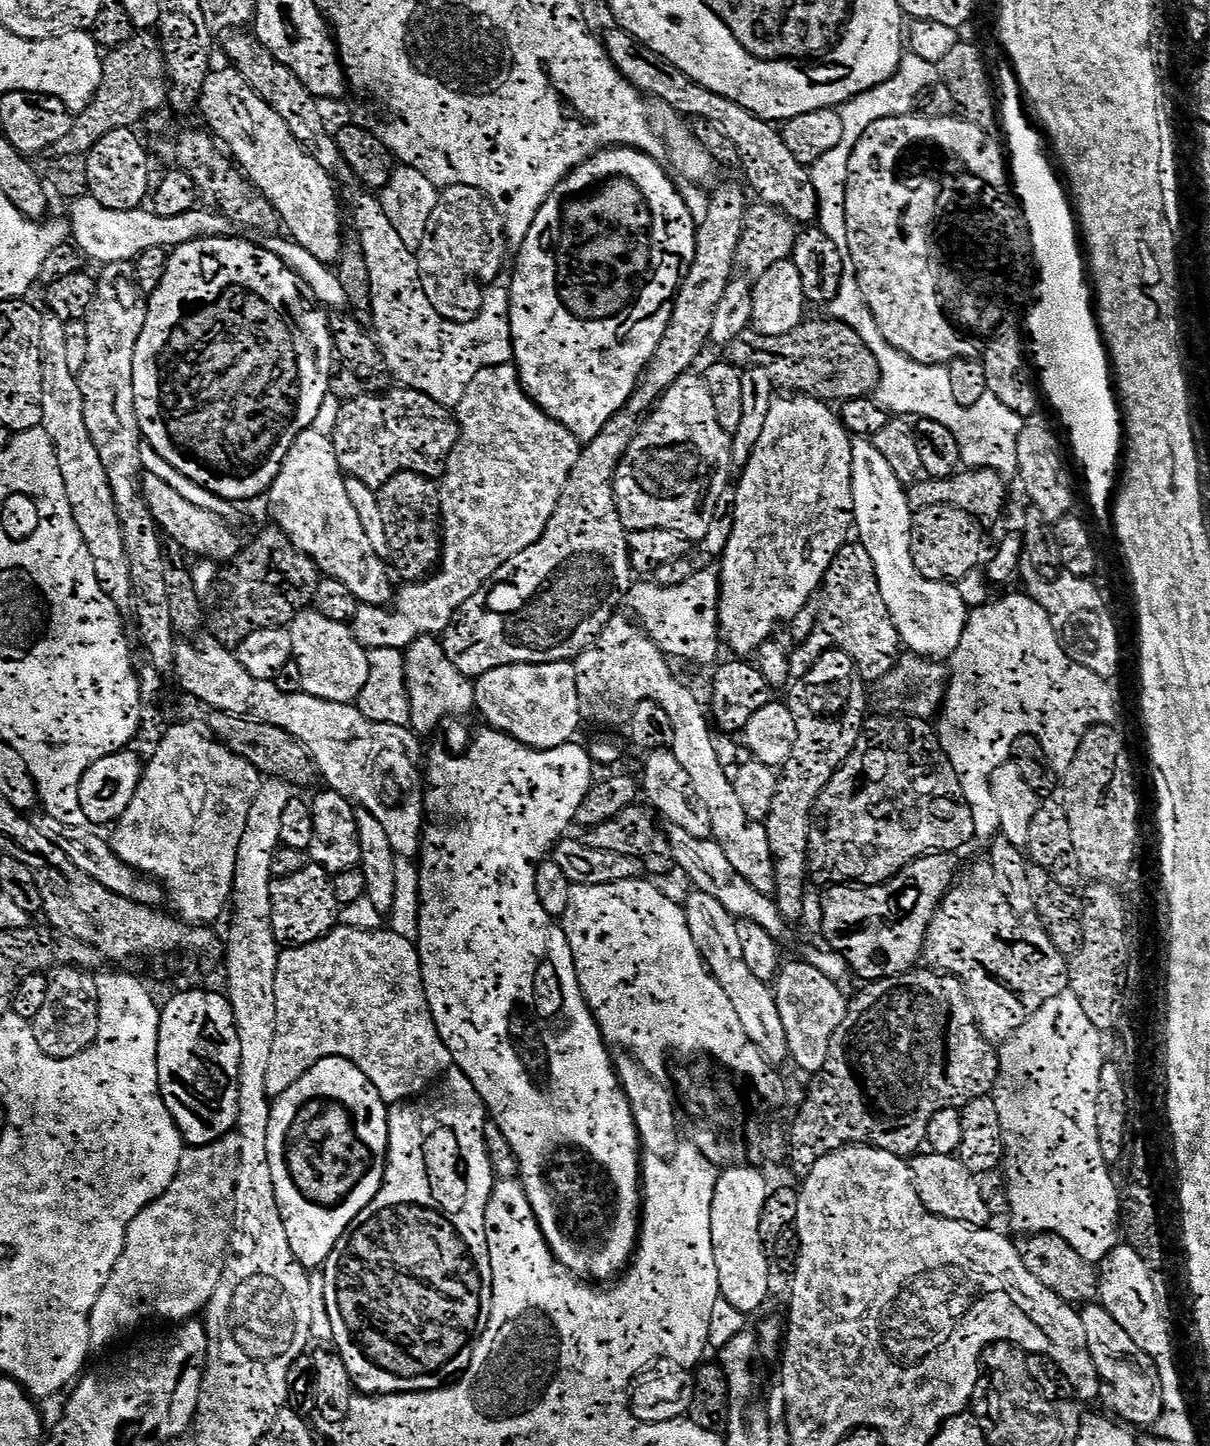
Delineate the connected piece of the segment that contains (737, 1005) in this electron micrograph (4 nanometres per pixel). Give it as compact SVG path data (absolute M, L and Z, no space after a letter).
M709 891L694 892L684 901L685 920L705 965L715 977L725 1000L732 1005L740 1025L744 1027L749 1041L758 1049L759 1055L776 1066L789 1059L786 1030L778 1014L776 993L765 981L754 978L744 960L743 933L736 918L717 902Z

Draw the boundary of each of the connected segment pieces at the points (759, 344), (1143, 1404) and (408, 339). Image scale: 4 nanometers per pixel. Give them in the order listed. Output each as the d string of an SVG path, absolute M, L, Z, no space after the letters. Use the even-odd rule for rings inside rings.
M808 320L780 335L762 335L749 326L722 354L737 366L754 358L760 360L766 372L765 381L782 394L809 395L827 404L865 397L879 381L878 362L854 330L839 320L832 322Z
M1088 1306L1083 1309L1082 1317L1087 1328L1086 1347L1096 1364L1096 1372L1099 1383L1102 1385L1102 1400L1108 1403L1108 1408L1113 1417L1121 1416L1123 1423L1128 1426L1134 1424L1155 1425L1162 1411L1161 1393L1156 1393L1157 1381L1147 1376L1140 1369L1136 1361L1138 1351L1135 1342L1129 1336L1129 1332L1114 1320L1103 1306ZM1156 1383L1156 1384L1155 1384Z
M362 192L362 195L354 202L354 220L360 230L358 242L364 253L370 274L372 306L370 324L385 369L390 370L403 389L414 391L425 399L430 398L438 405L448 407L448 410L455 408L465 396L465 390L470 382L482 369L496 367L497 364L511 361L512 331L509 328L511 289L509 285L504 282L493 284L486 293L486 302L488 306L492 306L491 310L481 309L475 322L457 325L453 328L454 330L448 330L449 325L442 321L439 315L436 313L428 314L428 309L431 308L429 299L426 298L419 283L414 281L413 273L412 276L410 274L410 262L412 260L413 263L413 255L409 248L397 238L397 231L394 230L390 220L386 218L379 197Z

